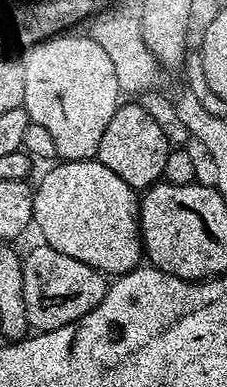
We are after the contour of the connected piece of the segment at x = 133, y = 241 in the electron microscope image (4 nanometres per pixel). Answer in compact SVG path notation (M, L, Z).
M96 158L91 160L66 160L52 165L53 169L35 184L33 193L33 219L35 228L41 231L40 239L71 258L79 258L87 266L116 278L133 271L143 260L139 196L119 174L107 170Z

